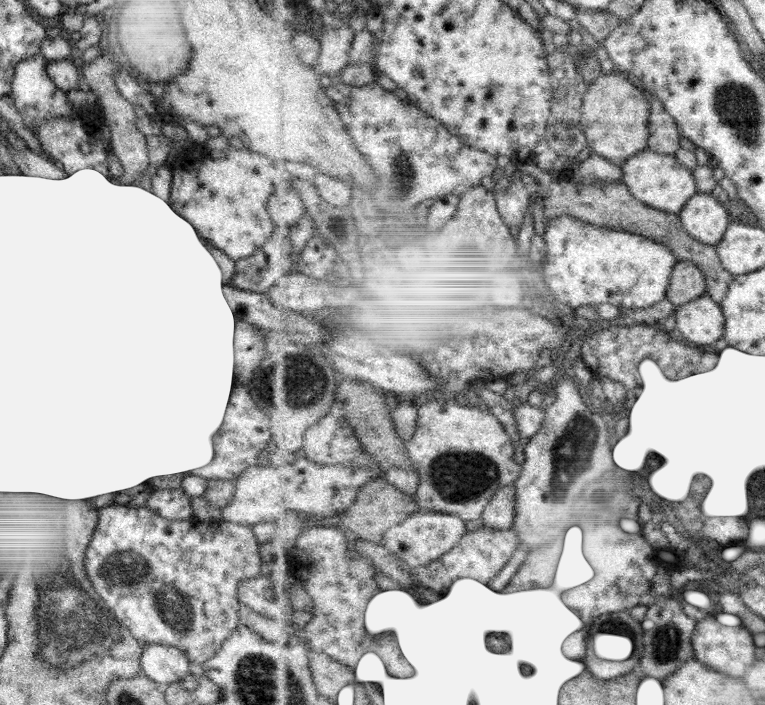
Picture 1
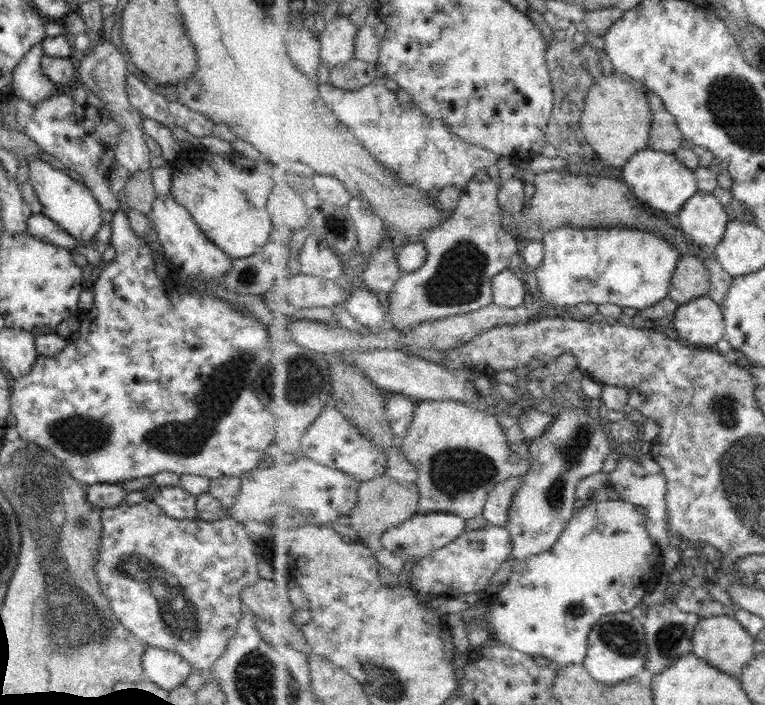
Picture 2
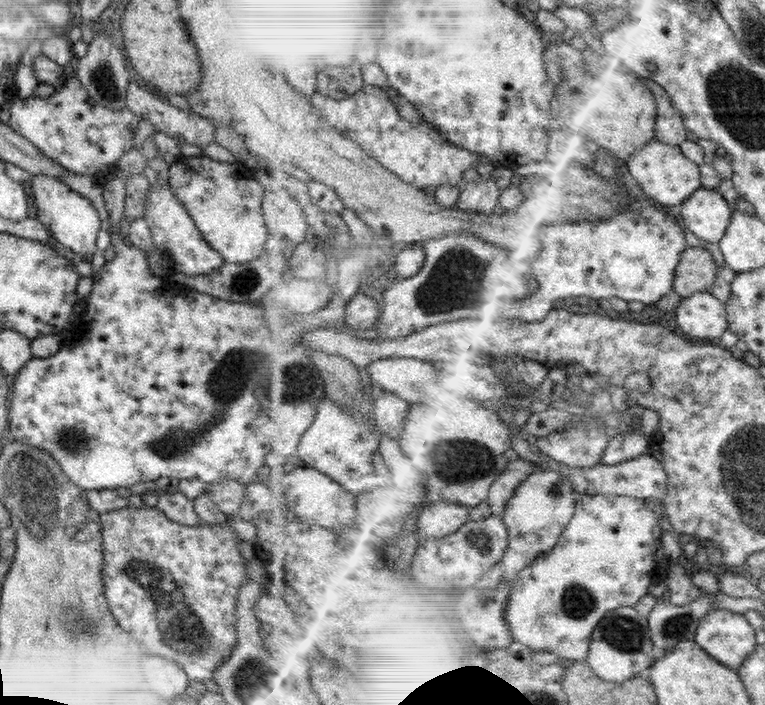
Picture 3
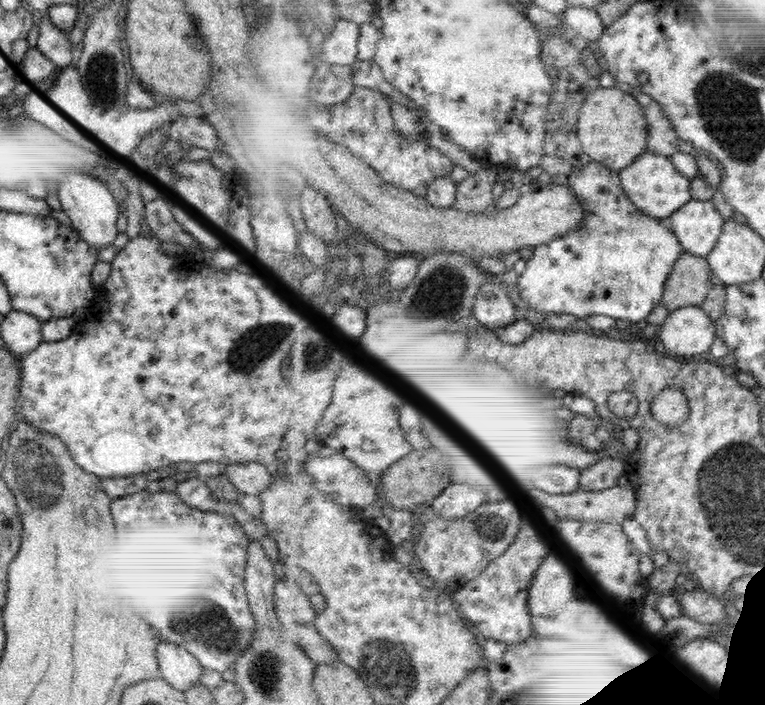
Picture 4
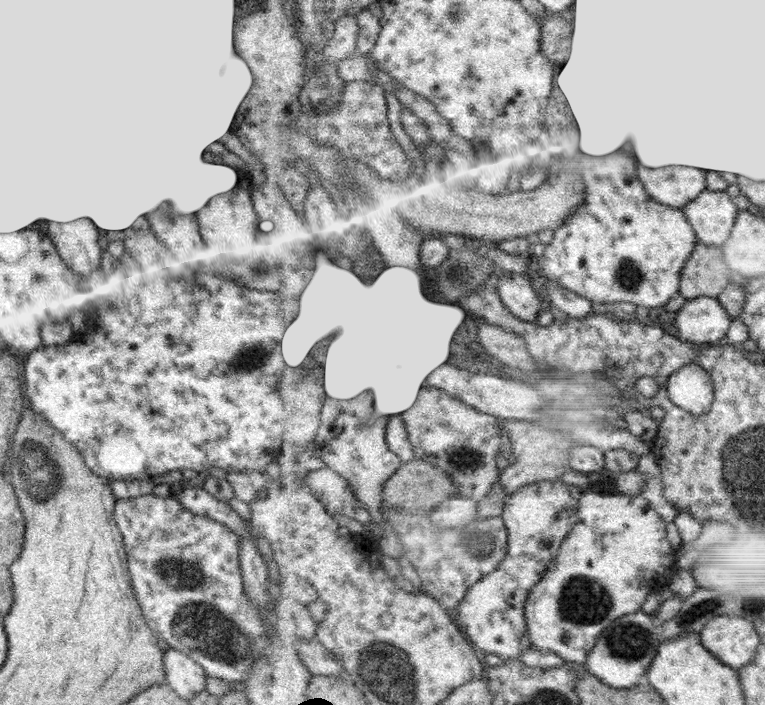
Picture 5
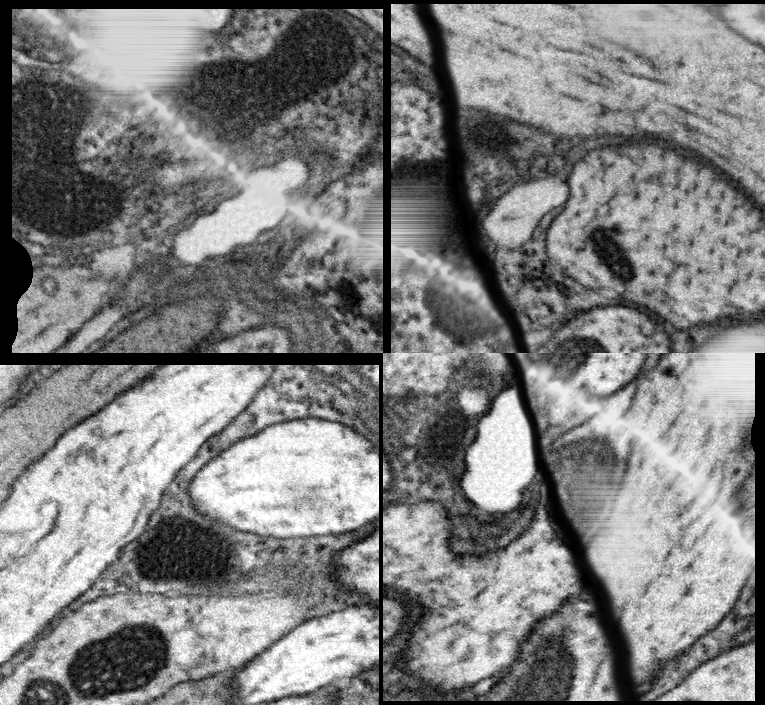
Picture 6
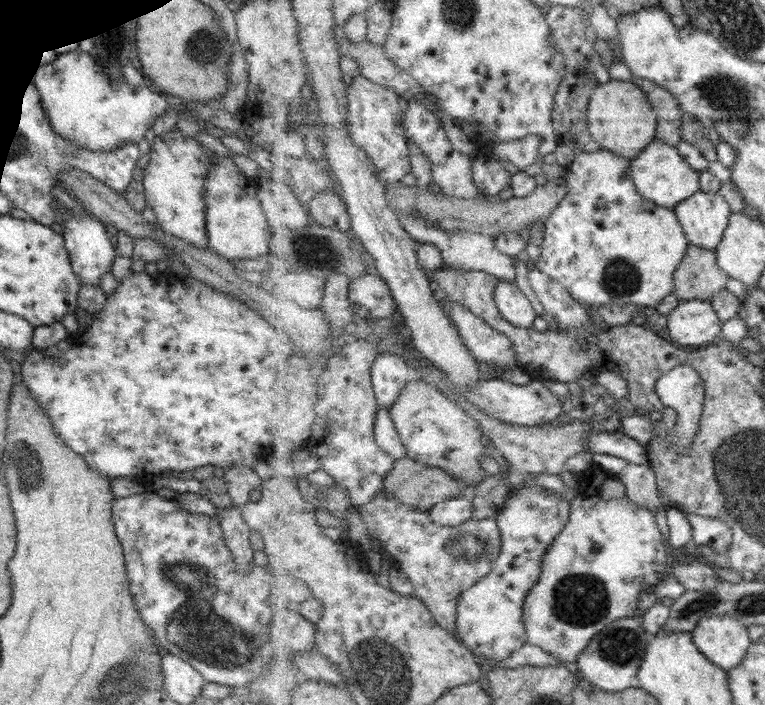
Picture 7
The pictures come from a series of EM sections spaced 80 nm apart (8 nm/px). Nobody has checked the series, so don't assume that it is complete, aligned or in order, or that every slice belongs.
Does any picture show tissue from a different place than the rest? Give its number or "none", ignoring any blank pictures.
6

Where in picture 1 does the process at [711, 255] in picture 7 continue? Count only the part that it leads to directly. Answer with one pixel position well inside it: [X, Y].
[688, 282]

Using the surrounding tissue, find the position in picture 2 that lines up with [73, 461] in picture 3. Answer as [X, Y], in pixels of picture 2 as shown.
[76, 455]

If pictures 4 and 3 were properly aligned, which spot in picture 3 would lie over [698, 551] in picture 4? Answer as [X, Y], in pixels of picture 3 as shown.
[719, 525]

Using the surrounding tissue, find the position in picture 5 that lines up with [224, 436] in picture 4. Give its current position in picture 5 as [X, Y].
[221, 446]

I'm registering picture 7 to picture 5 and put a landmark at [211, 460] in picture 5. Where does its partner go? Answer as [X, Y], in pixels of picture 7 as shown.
[203, 462]

